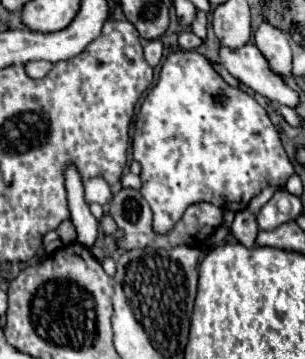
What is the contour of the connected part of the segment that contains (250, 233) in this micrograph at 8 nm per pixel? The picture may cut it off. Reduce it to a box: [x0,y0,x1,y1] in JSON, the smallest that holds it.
[230,210,258,248]

